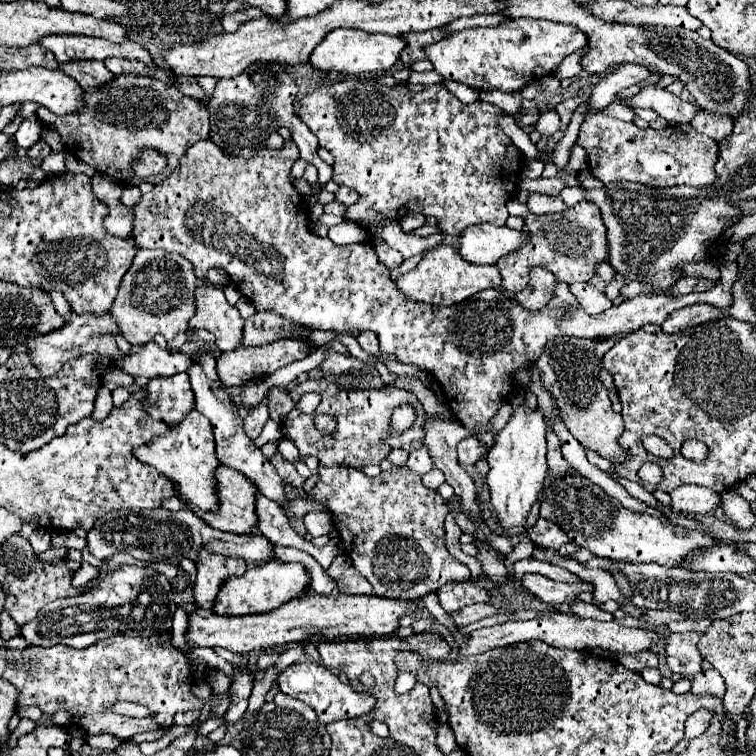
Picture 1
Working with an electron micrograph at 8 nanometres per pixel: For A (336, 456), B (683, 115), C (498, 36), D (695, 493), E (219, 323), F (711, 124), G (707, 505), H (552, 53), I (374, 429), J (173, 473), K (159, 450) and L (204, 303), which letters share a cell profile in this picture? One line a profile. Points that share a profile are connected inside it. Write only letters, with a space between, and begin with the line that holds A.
A I
B
C H
D G
E L
F
J K

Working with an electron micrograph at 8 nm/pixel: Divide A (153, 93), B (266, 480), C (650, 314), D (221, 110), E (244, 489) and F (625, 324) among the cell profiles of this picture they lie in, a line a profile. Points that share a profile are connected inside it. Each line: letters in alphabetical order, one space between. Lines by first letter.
A
B
C F
D
E

